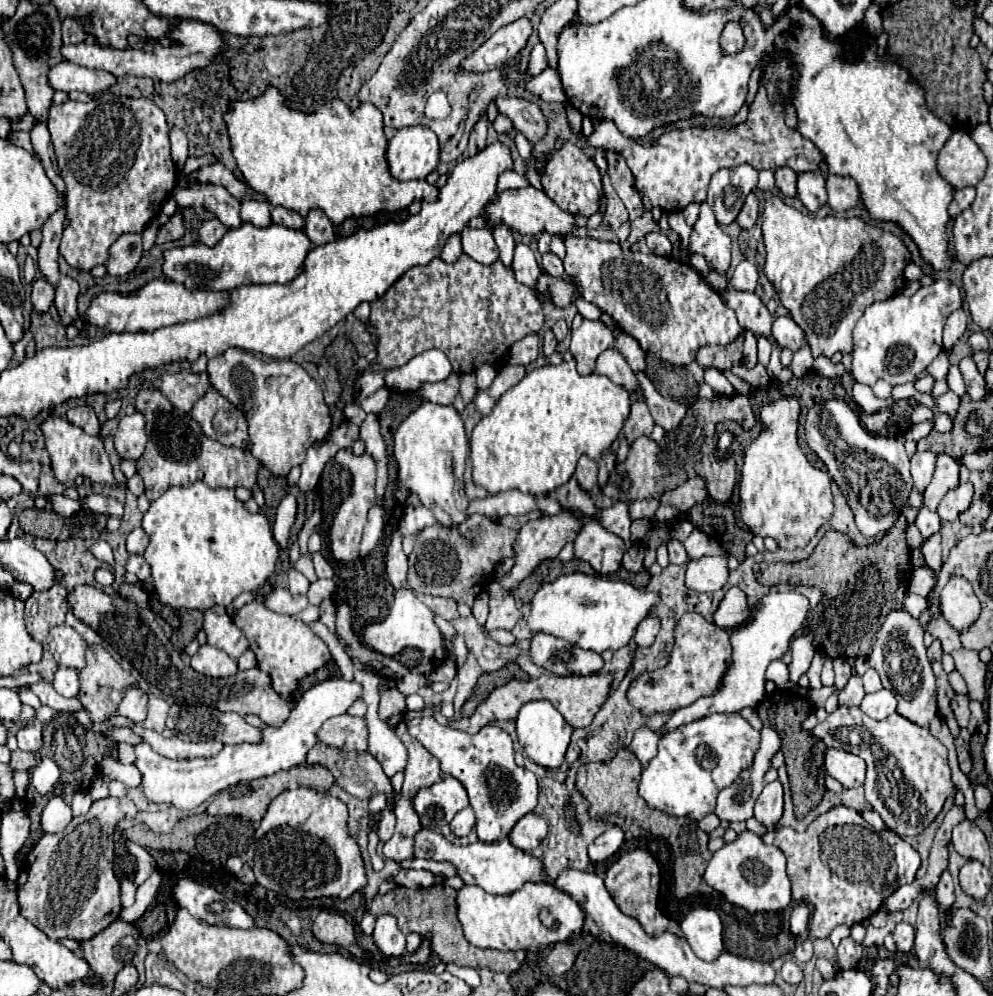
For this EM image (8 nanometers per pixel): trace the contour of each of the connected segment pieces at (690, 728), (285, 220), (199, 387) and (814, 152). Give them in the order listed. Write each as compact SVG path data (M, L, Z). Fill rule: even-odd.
M711 714L661 736L659 754L643 768L639 794L645 798L647 806L655 810L701 820L713 814L717 794L731 786L743 770L753 766L757 748L759 732L753 730L745 718L739 714L731 714L731 718Z
M275 206L273 212L271 212L271 216L273 216L273 222L275 222L275 224L287 226L287 228L291 228L291 230L303 230L303 228L305 228L305 220L303 220L297 212L293 212L293 210Z
M179 372L179 374L165 374L161 380L161 392L163 396L179 410L189 412L197 398L207 392L209 380L207 372L193 374L193 372Z
M763 84L753 98L749 118L731 128L691 126L687 130L669 130L649 146L623 136L611 120L602 120L590 138L585 138L581 131L573 132L590 147L617 150L623 154L635 176L635 188L645 210L659 206L665 212L679 212L691 202L703 202L707 198L709 178L721 168L751 164L755 170L777 170L789 166L801 174L819 170L819 162L823 160L823 154L811 140L785 124L783 104L771 102ZM731 152L735 152L735 156L731 156Z

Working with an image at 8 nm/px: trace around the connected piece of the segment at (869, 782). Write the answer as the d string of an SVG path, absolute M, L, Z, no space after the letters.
M837 708L833 714L827 716L821 724L817 724L811 734L825 742L827 748L841 748L845 752L857 754L867 762L867 780L865 780L865 798L873 806L875 812L881 814L887 828L899 836L917 836L921 834L941 812L949 794L955 792L951 782L951 770L947 764L947 748L929 734L927 728L919 728L911 724L907 718L893 714L887 720L871 720L861 708Z

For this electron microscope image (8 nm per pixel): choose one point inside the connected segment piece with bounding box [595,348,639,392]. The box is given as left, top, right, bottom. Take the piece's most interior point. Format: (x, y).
(611, 364)

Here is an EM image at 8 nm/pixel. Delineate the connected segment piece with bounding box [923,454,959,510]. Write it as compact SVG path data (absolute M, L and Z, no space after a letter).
M939 454L933 480L923 494L923 504L929 510L937 510L941 498L949 490L957 488L957 484L959 484L959 462L955 458L951 458L949 454Z

